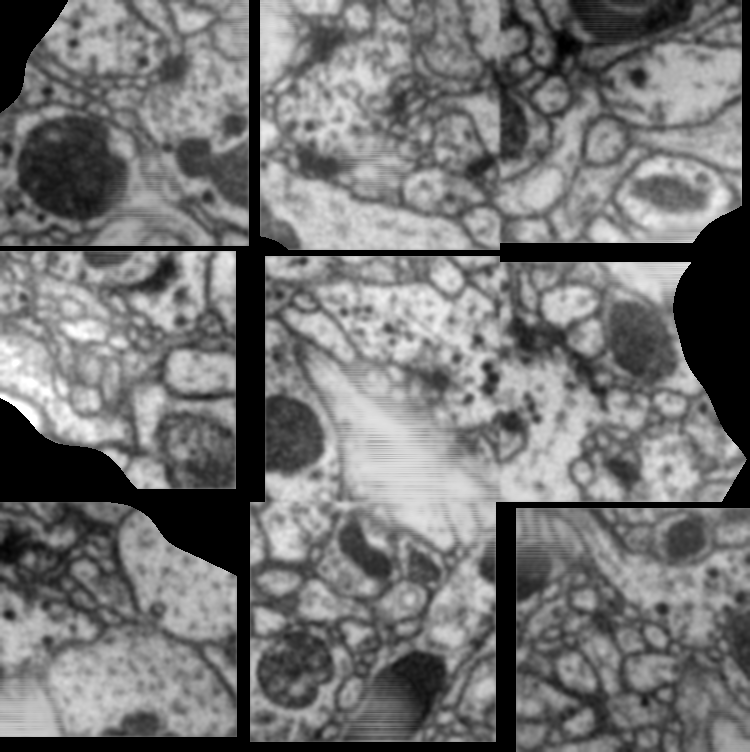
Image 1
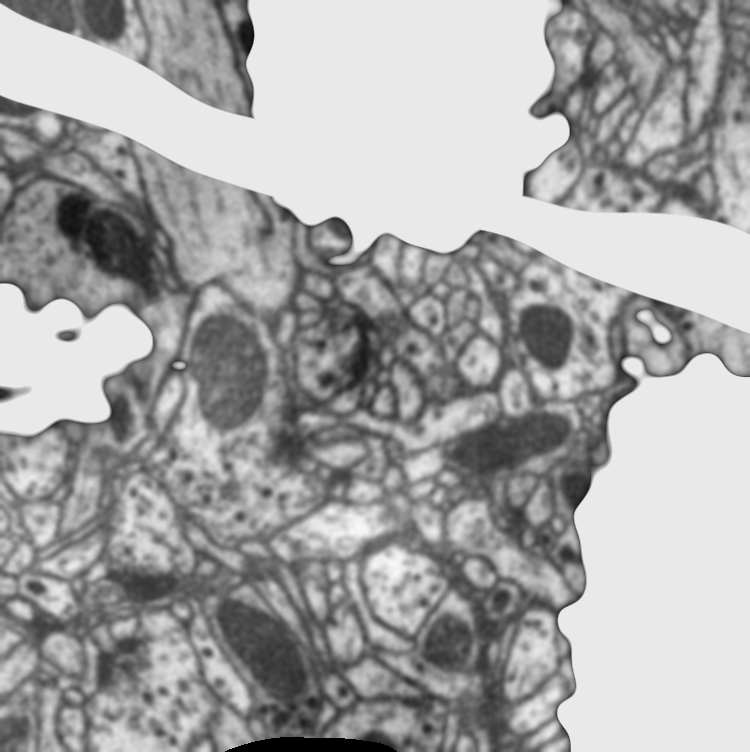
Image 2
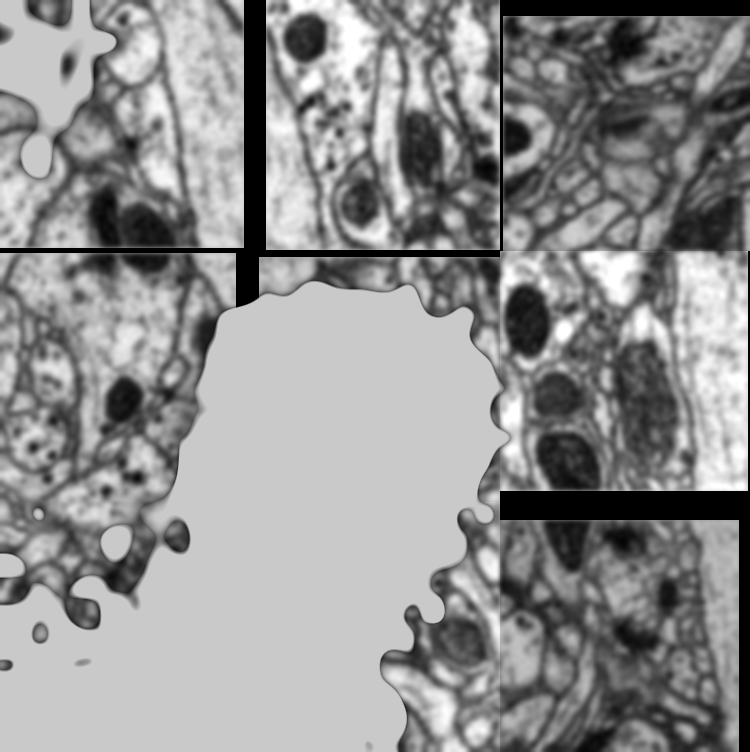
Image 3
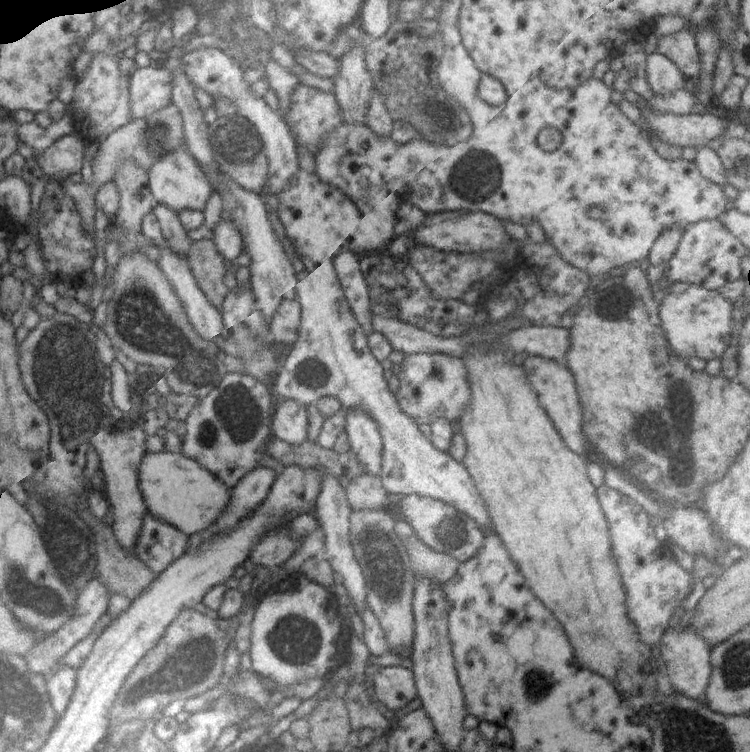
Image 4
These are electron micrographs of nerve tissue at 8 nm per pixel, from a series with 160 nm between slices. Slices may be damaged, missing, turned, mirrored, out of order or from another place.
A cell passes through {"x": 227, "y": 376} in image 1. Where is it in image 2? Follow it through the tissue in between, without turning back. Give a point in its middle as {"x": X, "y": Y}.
{"x": 656, "y": 354}

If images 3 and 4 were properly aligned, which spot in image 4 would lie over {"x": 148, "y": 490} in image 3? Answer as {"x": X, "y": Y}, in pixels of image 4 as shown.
{"x": 584, "y": 220}

